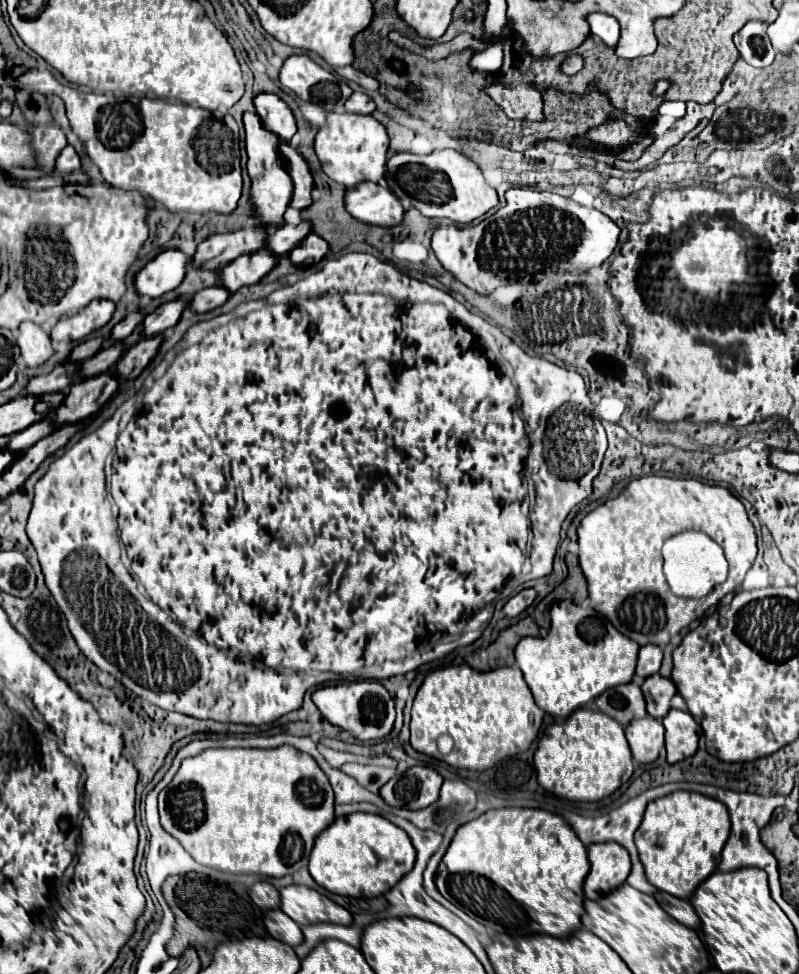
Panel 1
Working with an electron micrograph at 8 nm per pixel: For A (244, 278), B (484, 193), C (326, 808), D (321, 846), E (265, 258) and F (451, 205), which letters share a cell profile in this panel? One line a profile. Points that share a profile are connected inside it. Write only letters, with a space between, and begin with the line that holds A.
A E
B F
C
D

